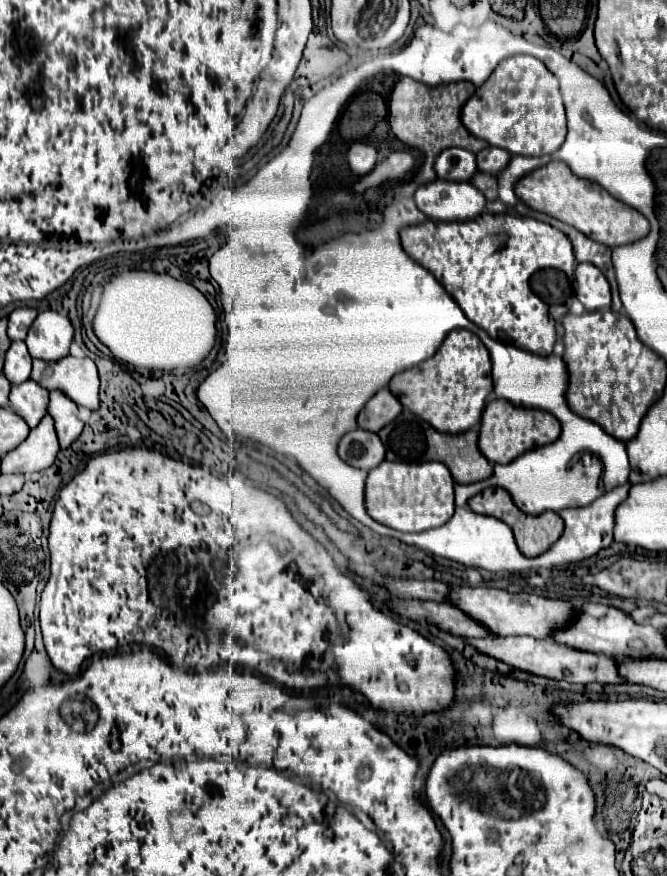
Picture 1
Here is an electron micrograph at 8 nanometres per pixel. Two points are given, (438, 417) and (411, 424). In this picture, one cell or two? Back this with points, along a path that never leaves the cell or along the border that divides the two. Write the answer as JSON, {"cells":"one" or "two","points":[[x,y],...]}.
{"cells":"two","points":[[402,408],[409,409],[411,413],[420,417],[423,421],[427,421],[429,425],[432,425],[441,433],[464,433],[469,429],[477,427]]}

